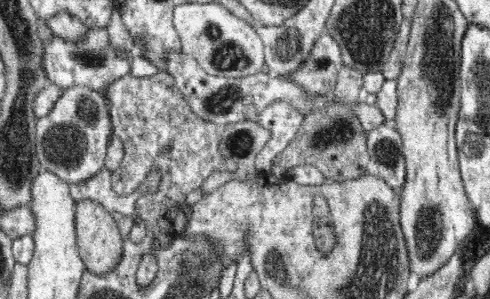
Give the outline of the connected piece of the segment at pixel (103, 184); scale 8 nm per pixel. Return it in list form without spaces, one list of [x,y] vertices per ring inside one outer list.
[[[104,166],[98,172],[98,175],[90,177],[86,181],[82,181],[82,183],[75,184],[70,190],[73,202],[76,204],[82,199],[91,199],[103,205],[109,212],[121,211],[125,216],[134,218],[134,223],[143,224],[140,216],[136,216],[138,194],[132,195],[130,200],[117,194],[112,189],[110,173],[111,171]]]

